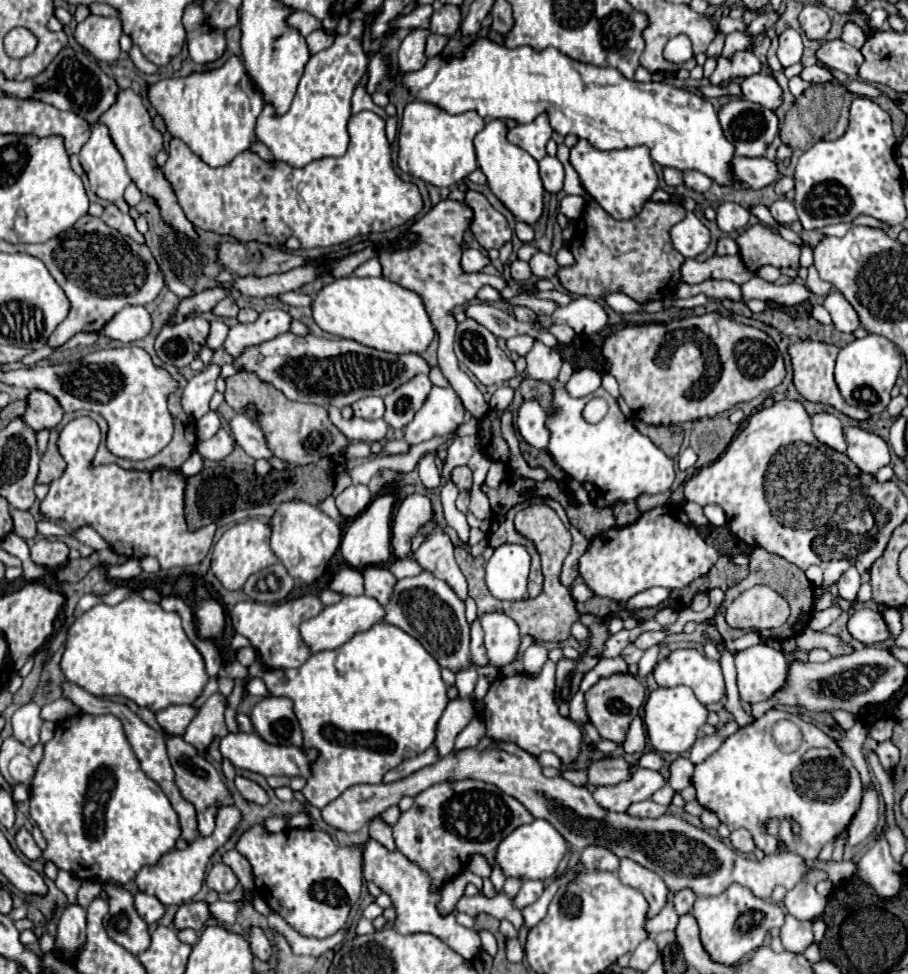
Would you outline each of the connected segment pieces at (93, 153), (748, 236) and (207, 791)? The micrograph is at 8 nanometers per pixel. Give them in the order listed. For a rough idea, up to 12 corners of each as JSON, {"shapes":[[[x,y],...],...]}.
{"shapes":[[[104,124],[80,150],[90,190],[127,213],[132,180]],[[764,224],[736,242],[754,272],[766,264],[800,270],[800,246]],[[162,732],[182,798],[194,806],[198,834],[232,806],[216,768],[178,734]]]}

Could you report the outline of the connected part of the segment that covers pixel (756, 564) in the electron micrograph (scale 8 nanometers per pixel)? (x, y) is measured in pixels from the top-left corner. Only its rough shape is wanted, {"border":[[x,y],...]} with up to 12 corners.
{"border":[[756,548],[750,574],[726,590],[730,606],[744,590],[766,584],[788,600],[782,641],[808,626],[814,610],[812,584],[788,560]]}

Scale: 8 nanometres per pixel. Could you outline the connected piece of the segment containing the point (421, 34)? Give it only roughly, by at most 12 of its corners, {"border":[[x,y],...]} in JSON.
{"border":[[426,30],[408,34],[398,50],[398,72],[424,68]]}

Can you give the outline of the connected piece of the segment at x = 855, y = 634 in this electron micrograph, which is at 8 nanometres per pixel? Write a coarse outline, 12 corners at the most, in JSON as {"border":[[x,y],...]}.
{"border":[[856,610],[848,632],[870,646],[890,638],[880,612]]}

